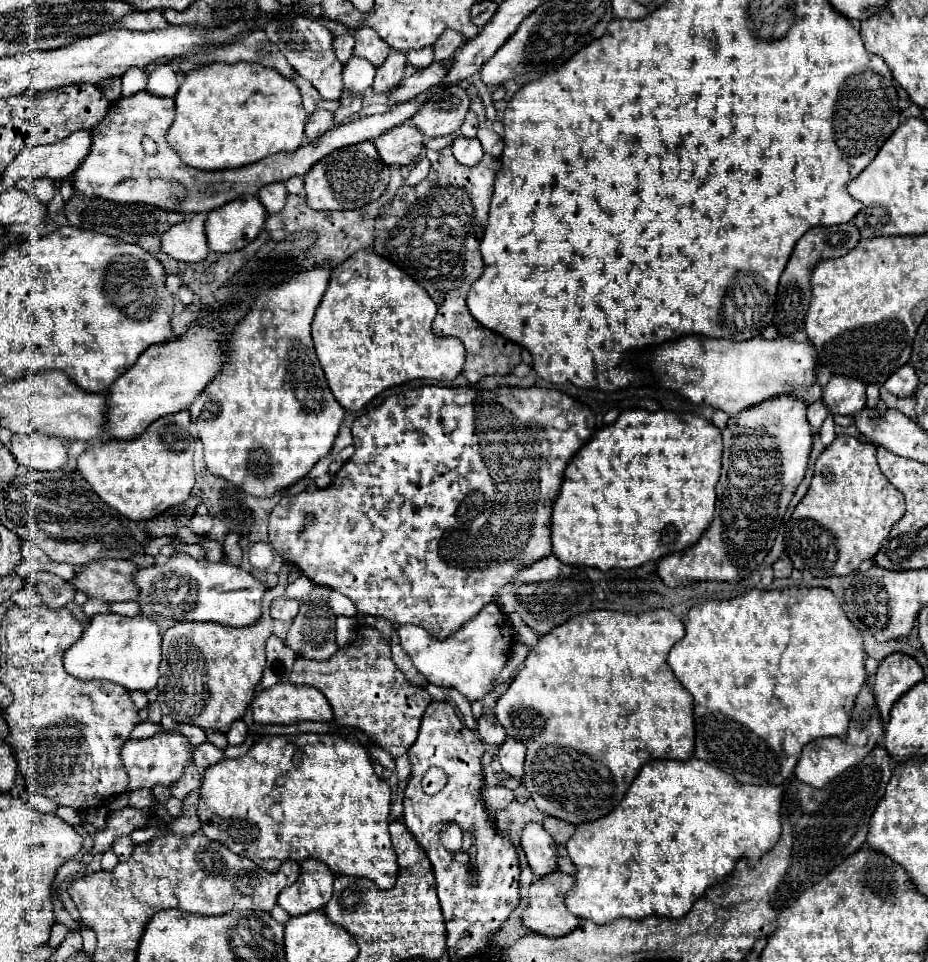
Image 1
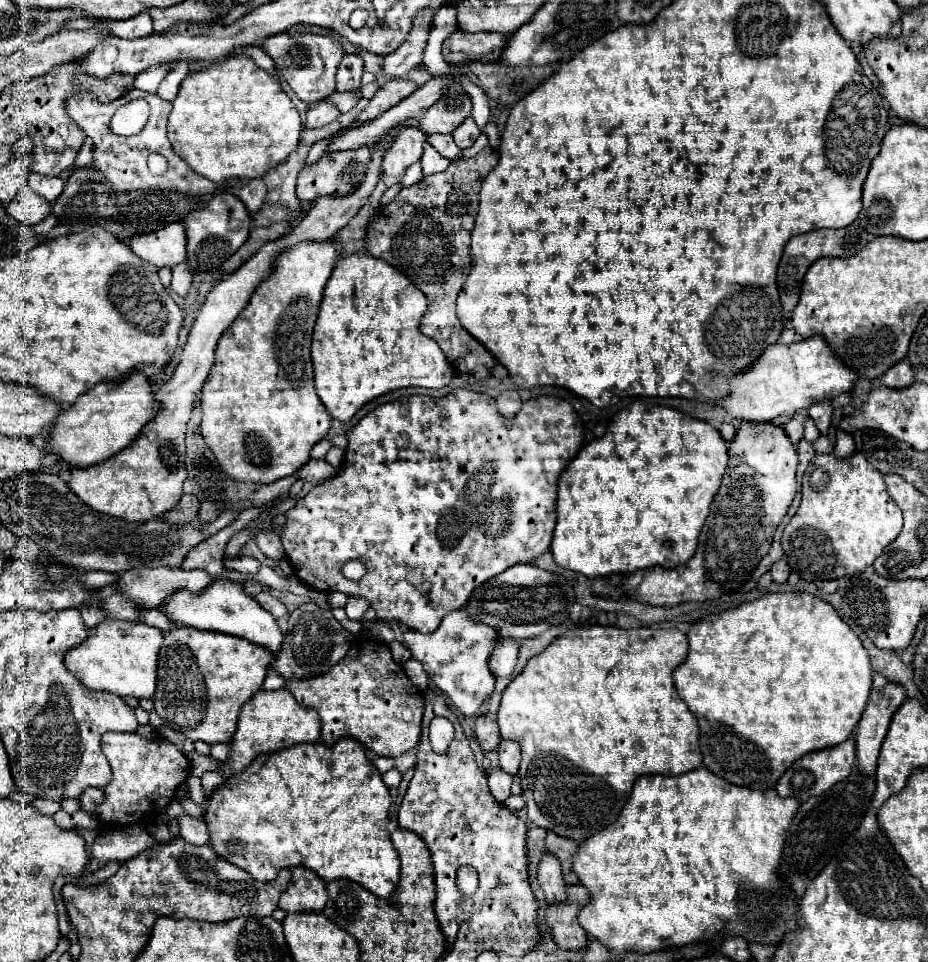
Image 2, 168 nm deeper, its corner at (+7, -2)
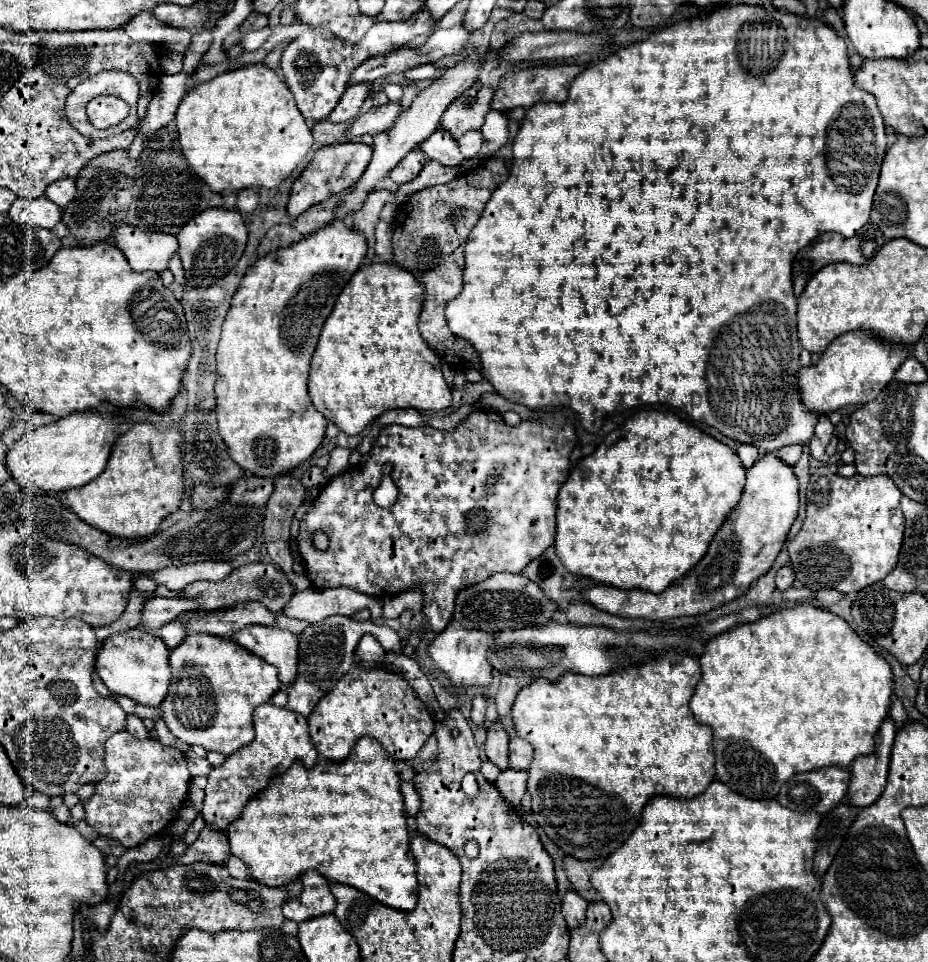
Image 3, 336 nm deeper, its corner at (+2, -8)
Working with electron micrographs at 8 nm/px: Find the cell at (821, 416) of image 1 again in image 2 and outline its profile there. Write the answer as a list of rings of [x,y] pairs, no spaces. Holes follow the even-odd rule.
[[[801,410],[799,414],[795,414],[789,422],[781,422],[781,428],[783,432],[787,434],[787,438],[797,444],[801,438],[803,438],[803,418],[807,416],[807,410]]]

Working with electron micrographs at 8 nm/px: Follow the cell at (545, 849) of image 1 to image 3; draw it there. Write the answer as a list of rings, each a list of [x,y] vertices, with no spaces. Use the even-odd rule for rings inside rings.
[[[568,890],[562,900],[562,916],[568,922],[568,928],[576,928],[586,918],[586,900],[580,898],[574,890]]]

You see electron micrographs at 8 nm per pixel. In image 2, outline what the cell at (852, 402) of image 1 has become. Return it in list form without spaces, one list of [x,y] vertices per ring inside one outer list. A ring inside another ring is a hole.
[[[829,402],[815,404],[815,406],[811,406],[807,412],[809,412],[809,416],[813,418],[813,422],[817,424],[821,436],[825,436],[825,434],[829,432],[829,426],[831,426],[831,414],[833,414],[831,404],[829,404]]]

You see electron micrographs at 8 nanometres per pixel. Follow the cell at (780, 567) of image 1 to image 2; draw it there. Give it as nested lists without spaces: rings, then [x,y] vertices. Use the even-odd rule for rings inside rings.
[[[779,560],[779,562],[775,562],[773,564],[773,568],[771,568],[771,576],[773,576],[773,580],[775,582],[787,582],[787,578],[789,578],[789,564],[787,562],[783,562],[783,560]]]

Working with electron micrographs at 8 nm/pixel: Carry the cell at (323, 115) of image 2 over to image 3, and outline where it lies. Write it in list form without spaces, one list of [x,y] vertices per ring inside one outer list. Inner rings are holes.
[[[356,84],[356,86],[346,88],[344,96],[342,96],[342,98],[340,98],[340,102],[336,104],[336,108],[330,112],[328,120],[330,120],[330,122],[334,122],[334,124],[352,120],[352,118],[358,114],[358,110],[360,110],[362,102],[366,100],[368,92],[370,92],[370,86],[368,86],[368,84]]]

